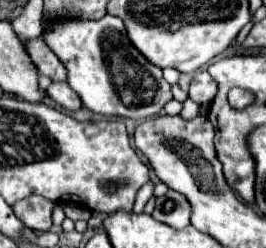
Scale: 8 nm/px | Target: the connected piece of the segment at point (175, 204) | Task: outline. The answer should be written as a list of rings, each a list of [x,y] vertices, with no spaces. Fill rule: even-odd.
[[[170,193],[170,199],[168,197],[156,199],[156,207],[160,201],[164,201],[164,205],[168,205],[168,207],[156,209],[156,217],[154,217],[156,221],[162,221],[174,229],[184,229],[190,225],[190,203],[186,203],[186,197],[178,195],[178,193]],[[164,215],[174,215],[174,217],[164,217]]]

